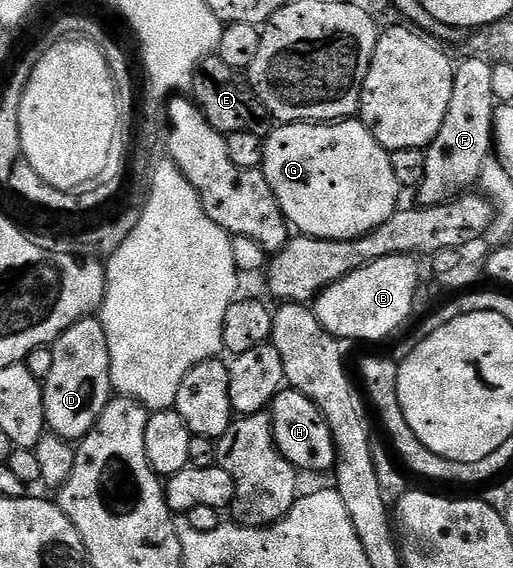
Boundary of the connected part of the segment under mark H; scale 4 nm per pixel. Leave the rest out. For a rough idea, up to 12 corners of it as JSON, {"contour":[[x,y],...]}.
{"contour":[[304,392],[268,407],[279,452],[299,472],[333,471],[334,437]]}

